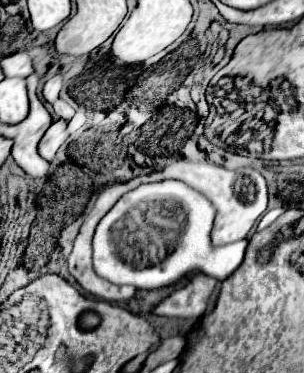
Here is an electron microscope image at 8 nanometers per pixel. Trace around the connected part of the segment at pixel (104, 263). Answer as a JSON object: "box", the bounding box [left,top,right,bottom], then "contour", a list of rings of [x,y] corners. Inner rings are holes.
{"box":[92,179,246,289],"contour":[[[166,179],[140,185],[122,195],[100,219],[92,241],[94,269],[110,283],[132,285],[136,289],[168,287],[188,273],[206,273],[214,279],[226,279],[242,263],[246,245],[214,247],[210,243],[214,213],[214,205],[182,181]],[[140,221],[152,229],[142,235],[144,239],[140,239]],[[152,245],[158,247],[154,261]]]}

